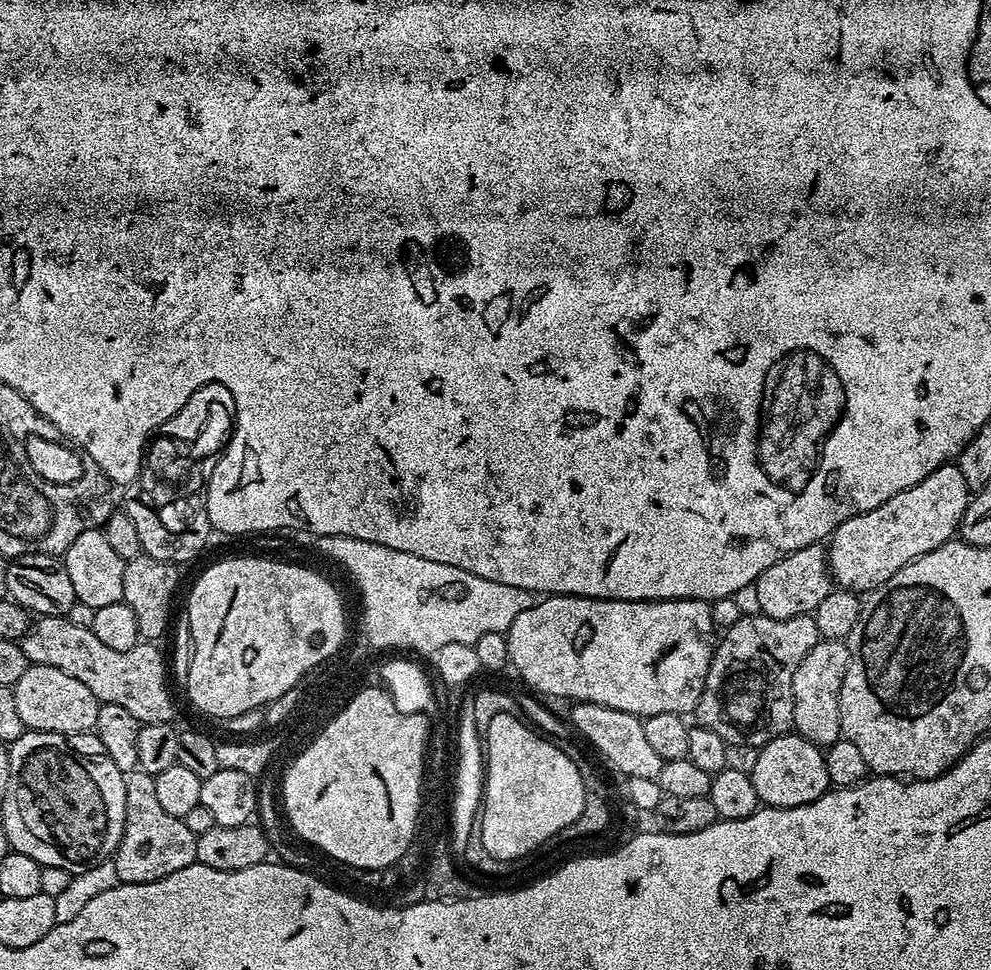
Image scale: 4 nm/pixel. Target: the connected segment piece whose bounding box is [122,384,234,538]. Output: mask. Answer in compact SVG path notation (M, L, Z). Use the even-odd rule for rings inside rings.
M207 384L200 388L199 395L208 396L204 400L204 429L189 440L171 440L168 436L157 435L147 445L140 472L122 492L122 502L136 502L136 506L152 510L152 522L160 524L162 532L170 532L174 538L196 532L196 484L208 484L226 437L234 427L232 395L226 386ZM212 396L216 396L216 400Z

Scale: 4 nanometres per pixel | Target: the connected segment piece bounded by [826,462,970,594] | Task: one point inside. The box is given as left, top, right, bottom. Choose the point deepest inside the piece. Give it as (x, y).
(862, 552)

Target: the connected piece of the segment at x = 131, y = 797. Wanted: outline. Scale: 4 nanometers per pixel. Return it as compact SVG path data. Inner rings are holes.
M142 771L127 773L126 776L126 818L124 819L124 833L120 844L116 848L115 861L118 878L121 884L149 884L158 882L178 870L186 870L186 866L196 863L196 838L186 826L184 820L174 818L158 803L154 795L155 776Z

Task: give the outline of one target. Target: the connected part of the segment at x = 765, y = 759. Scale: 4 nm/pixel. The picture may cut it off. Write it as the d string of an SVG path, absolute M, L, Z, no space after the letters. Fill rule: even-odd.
M798 734L779 736L766 742L755 753L756 761L750 767L754 790L758 790L761 805L769 808L806 806L829 791L826 762L821 745L811 744Z

